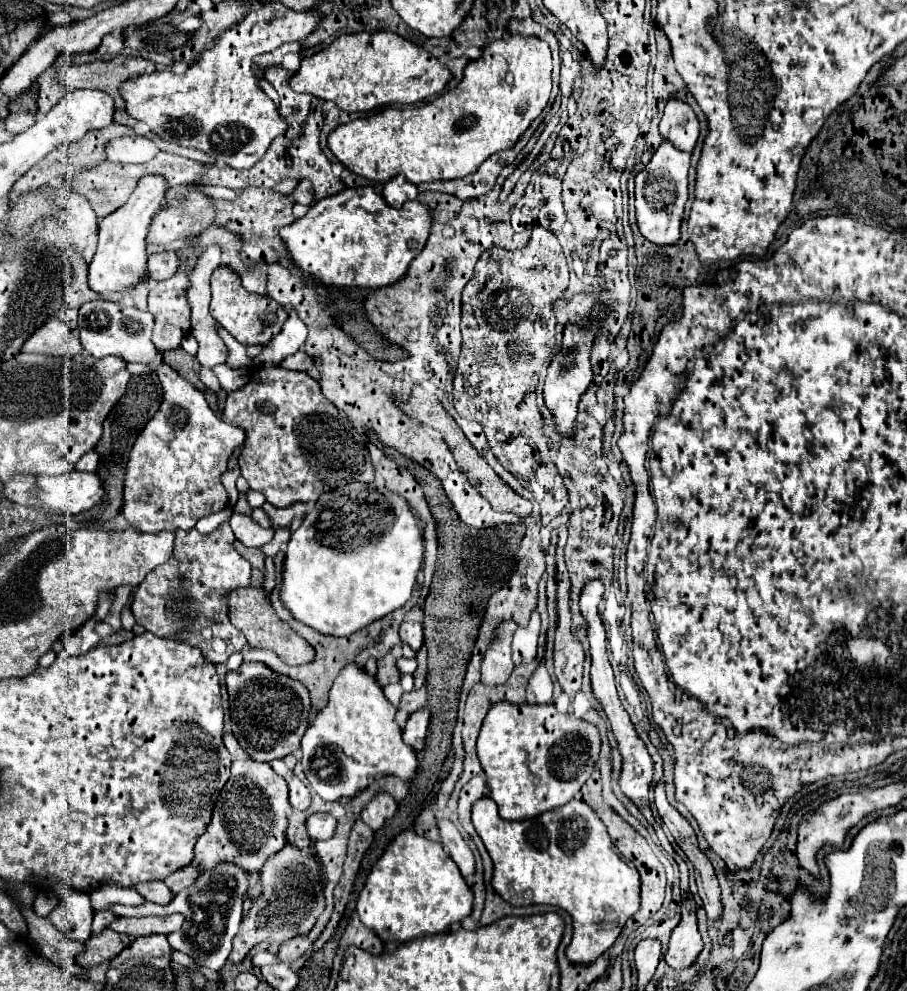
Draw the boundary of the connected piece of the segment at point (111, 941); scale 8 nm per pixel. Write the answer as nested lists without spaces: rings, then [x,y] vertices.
[[[112,930],[92,934],[92,938],[88,938],[88,942],[86,942],[86,950],[78,956],[78,964],[80,966],[94,966],[94,964],[112,960],[128,944],[130,944],[130,936],[118,934]]]

